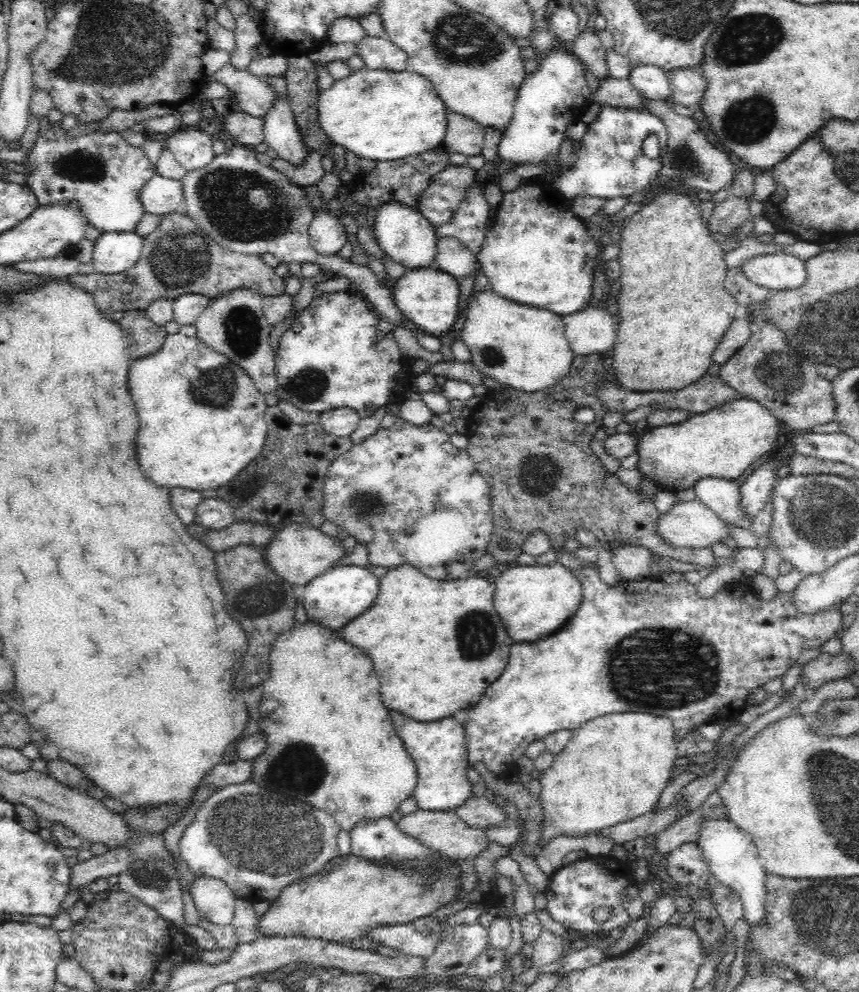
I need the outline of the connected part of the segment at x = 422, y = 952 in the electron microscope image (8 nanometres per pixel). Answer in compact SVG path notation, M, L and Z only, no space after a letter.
M404 923L388 924L388 926L380 924L364 936L383 943L388 948L398 950L400 955L429 959L436 952L442 933L425 936L416 931L412 923Z

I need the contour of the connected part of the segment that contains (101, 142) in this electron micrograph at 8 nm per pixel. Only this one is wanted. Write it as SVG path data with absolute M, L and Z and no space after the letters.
M60 121L52 124L51 128L40 133L32 147L26 161L28 172L24 180L37 196L39 205L51 205L68 201L70 205L82 209L88 222L96 230L102 232L132 232L144 214L144 207L140 203L140 190L155 173L154 165L140 147L133 147L117 132L70 132L64 130Z

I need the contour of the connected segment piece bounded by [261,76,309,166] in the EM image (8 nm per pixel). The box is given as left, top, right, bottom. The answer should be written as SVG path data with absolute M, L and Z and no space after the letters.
M266 76L261 79L268 82L277 95L275 104L266 112L266 116L263 116L262 130L265 144L278 152L278 158L290 162L292 166L302 166L309 154L295 123L285 77Z

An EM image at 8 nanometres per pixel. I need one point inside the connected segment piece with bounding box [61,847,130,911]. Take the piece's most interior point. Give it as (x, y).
(114, 862)

